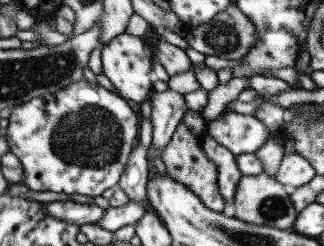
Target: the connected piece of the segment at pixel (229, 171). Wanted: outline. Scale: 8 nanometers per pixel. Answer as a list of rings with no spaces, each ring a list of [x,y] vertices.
[[[206,134],[201,137],[200,148],[202,148],[202,152],[206,154],[208,160],[214,163],[217,188],[222,199],[226,203],[232,204],[236,183],[243,176],[236,166],[235,155],[232,155],[224,146],[216,143],[214,138]]]

